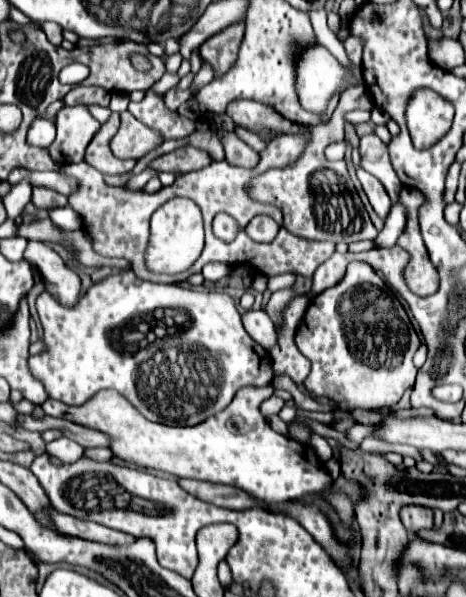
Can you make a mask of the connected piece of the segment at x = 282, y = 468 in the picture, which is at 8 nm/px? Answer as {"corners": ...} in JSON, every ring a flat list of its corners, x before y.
{"corners":[[247,386,245,390,239,390,221,414,191,428,149,422,113,390,97,392,83,406,65,406,63,416,81,426,109,434,113,438,113,454,141,468,167,472,179,478,235,484,253,496,265,496,265,502,301,500,311,494,329,492,335,480,329,476,315,450,309,444,275,432,267,424,259,410,261,394,273,394,273,386]]}

